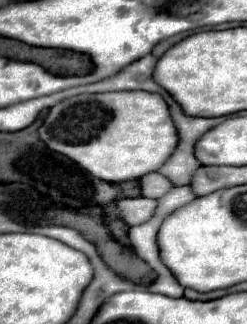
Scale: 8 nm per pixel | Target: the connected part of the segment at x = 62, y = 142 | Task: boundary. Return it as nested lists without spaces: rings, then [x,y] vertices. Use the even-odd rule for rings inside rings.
[[[146,91],[76,95],[54,105],[38,129],[48,149],[66,155],[90,175],[122,183],[156,171],[178,143],[166,101]]]

